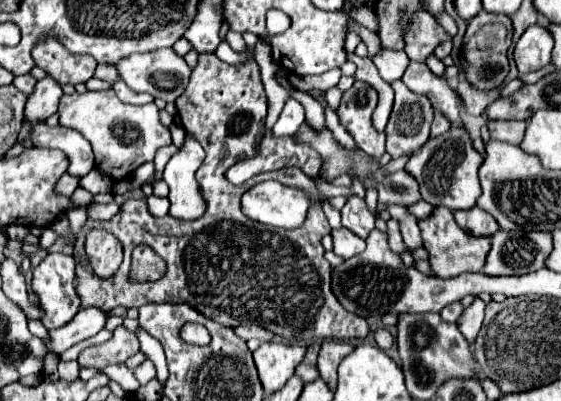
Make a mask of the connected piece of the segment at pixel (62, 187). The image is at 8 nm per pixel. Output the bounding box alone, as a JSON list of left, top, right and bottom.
[55,173,79,197]

